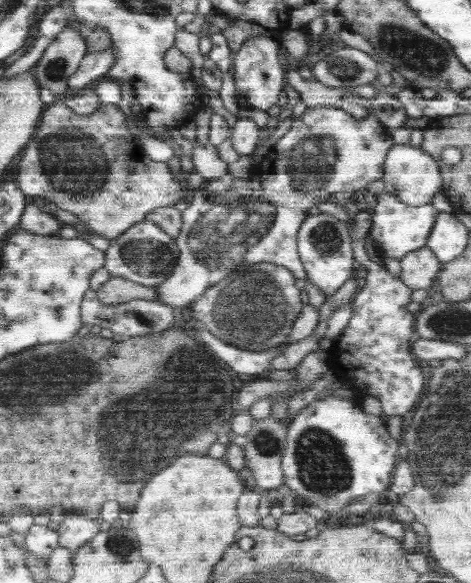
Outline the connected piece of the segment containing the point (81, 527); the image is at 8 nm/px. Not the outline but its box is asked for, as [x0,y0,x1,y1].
[58,510,100,558]

